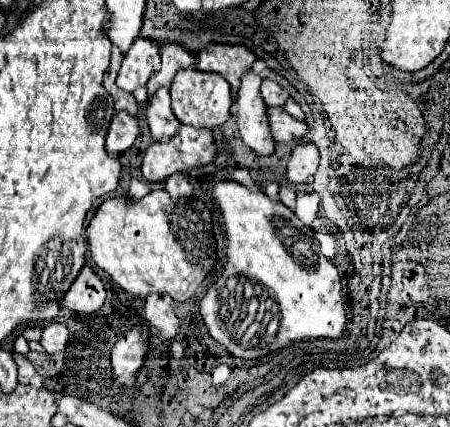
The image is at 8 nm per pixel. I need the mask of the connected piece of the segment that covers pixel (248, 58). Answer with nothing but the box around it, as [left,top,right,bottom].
[196,45,256,99]

